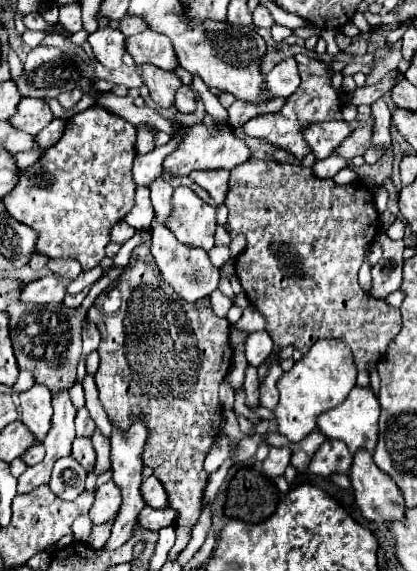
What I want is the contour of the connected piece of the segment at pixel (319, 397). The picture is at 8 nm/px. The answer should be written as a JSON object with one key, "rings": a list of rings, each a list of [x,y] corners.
{"rings":[[[318,340],[308,354],[302,356],[294,364],[290,372],[286,372],[278,380],[278,390],[280,390],[280,404],[274,410],[274,416],[278,420],[278,432],[288,436],[292,442],[300,442],[306,438],[310,432],[316,430],[316,420],[318,416],[328,410],[338,406],[350,390],[356,386],[356,366],[354,366],[354,356],[350,354],[350,348],[344,342],[334,340]]]}

